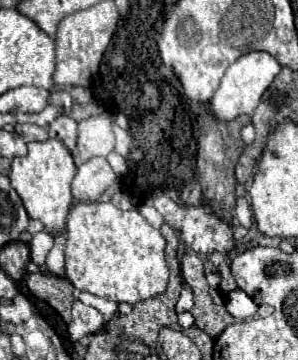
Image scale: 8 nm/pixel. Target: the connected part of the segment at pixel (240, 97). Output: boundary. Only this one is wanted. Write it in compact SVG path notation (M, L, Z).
M253 51L247 55L241 55L235 63L231 63L221 79L219 89L215 91L213 99L211 99L211 111L219 121L233 121L239 115L253 115L255 107L261 101L261 95L265 93L265 89L273 83L275 75L281 71L281 65L263 51Z

